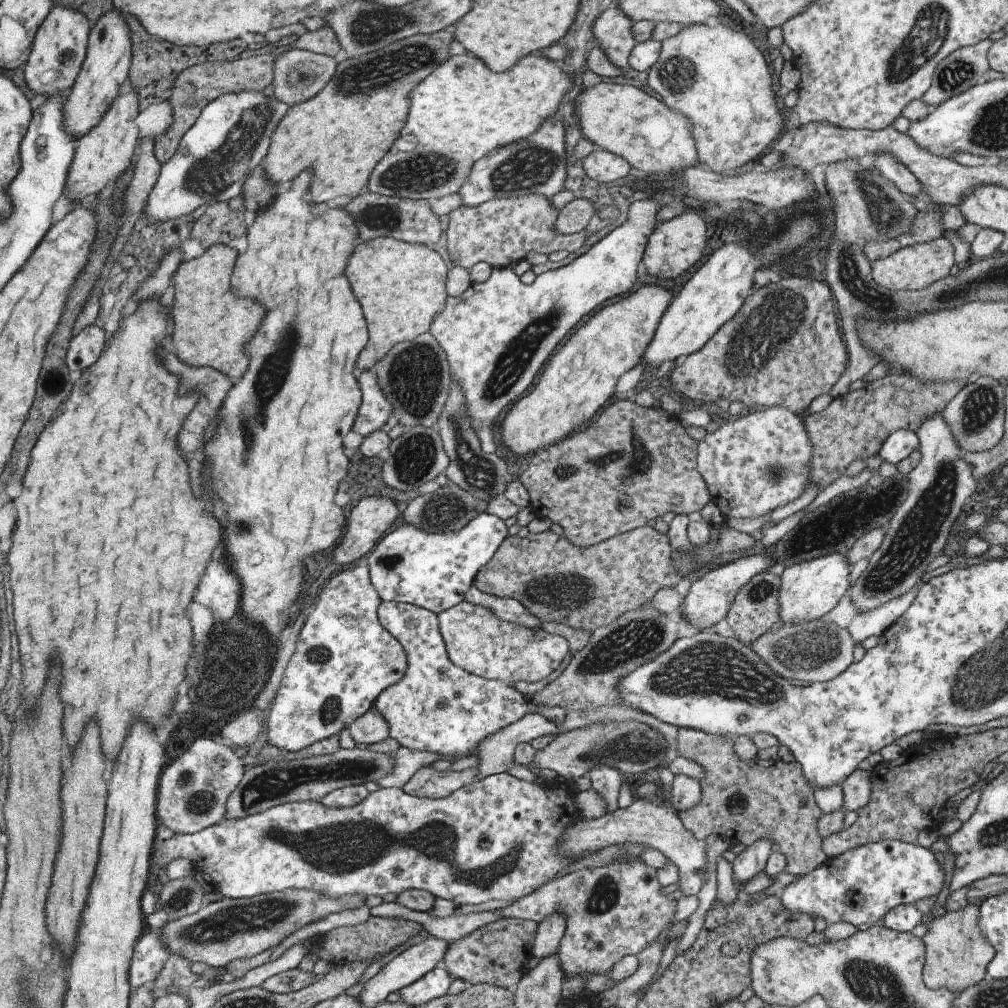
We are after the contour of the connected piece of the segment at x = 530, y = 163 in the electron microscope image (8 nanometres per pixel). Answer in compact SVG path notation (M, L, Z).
M546 120L532 136L508 146L496 148L472 164L468 180L458 190L462 205L476 206L504 197L521 197L539 194L550 200L562 191L566 182L566 130L561 120Z

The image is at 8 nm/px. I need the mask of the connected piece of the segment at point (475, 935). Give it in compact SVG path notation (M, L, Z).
M505 918L486 924L474 930L470 934L454 940L448 944L448 950L444 954L442 966L453 979L460 978L469 984L493 984L516 990L518 981L527 973L530 968L530 958L533 956L532 947L536 938L538 923L531 919Z

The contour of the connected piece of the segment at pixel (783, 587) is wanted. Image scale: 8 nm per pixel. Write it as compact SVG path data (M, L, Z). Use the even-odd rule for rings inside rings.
M828 554L828 556L816 557L816 560L809 560L786 568L780 576L780 621L784 624L796 622L812 622L820 620L824 614L828 614L852 586L850 582L850 564L845 554Z

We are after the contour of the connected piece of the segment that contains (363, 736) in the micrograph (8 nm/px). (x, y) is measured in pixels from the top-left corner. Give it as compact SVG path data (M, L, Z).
M372 706L366 714L357 718L348 730L358 744L374 744L382 742L390 736L390 726L384 716Z

